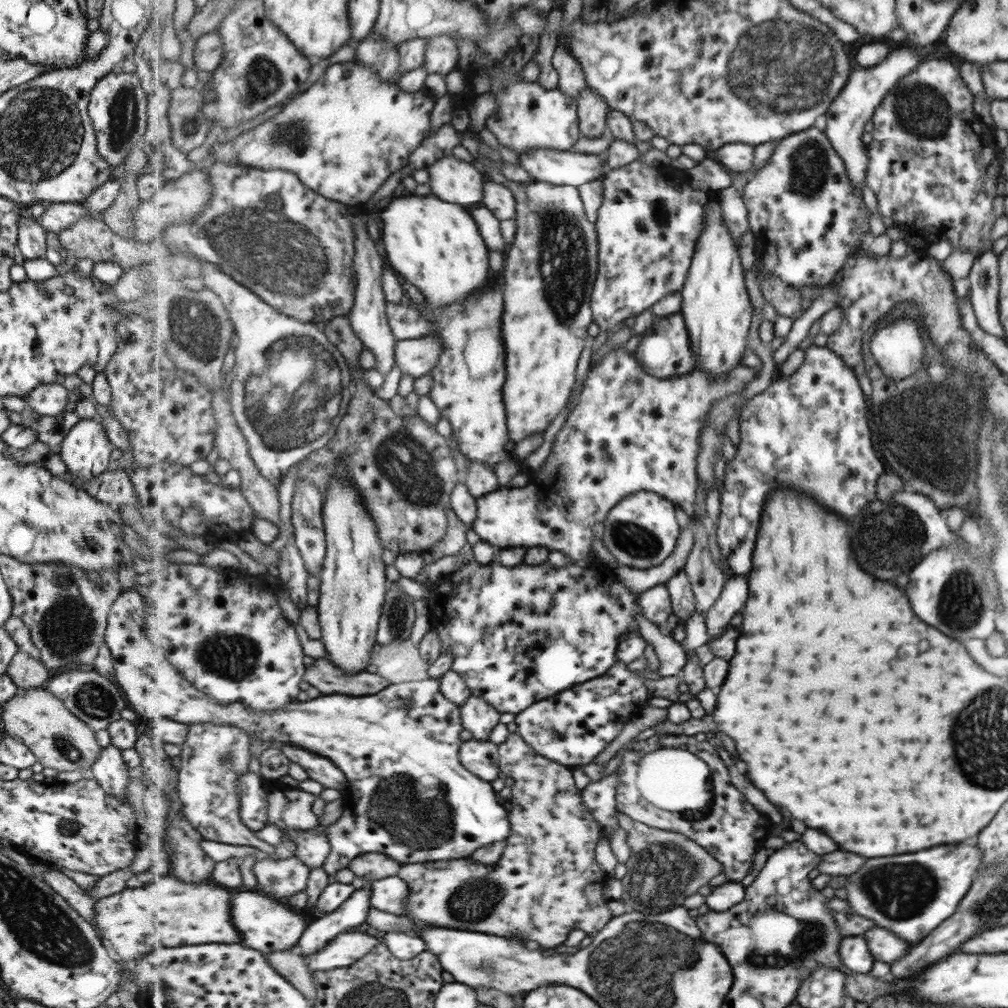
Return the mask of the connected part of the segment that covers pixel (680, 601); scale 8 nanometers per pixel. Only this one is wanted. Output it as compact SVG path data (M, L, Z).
M681 569L665 585L669 589L678 623L685 626L687 620L693 618L692 614L698 612L696 610L696 596L689 575L685 569Z

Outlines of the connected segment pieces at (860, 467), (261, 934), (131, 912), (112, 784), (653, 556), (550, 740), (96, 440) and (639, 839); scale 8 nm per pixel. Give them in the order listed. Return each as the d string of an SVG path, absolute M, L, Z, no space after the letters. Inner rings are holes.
M809 346L806 350L805 363L801 365L793 375L788 378L777 378L774 384L761 394L754 396L748 405L744 408L744 413L739 419L740 443L737 447L736 454L732 461L726 466L725 478L720 483L720 506L721 513L717 522L716 541L722 550L722 556L729 562L732 574L750 575L754 566L754 554L757 544L757 534L760 532L761 520L763 516L763 508L767 504L768 499L773 490L779 488L801 488L803 494L813 494L813 498L821 498L821 502L825 502L825 506L829 506L829 510L833 510L835 514L841 514L845 518L857 514L859 508L863 508L865 504L875 500L875 482L878 482L883 476L883 466L881 462L875 458L873 449L871 448L872 438L869 438L867 424L865 424L865 402L863 402L863 394L861 394L861 386L859 380L856 379L855 372L843 362L833 351L829 351L827 346L816 347Z
M257 890L241 892L237 894L237 898L233 898L233 918L237 918L237 928L245 938L245 946L253 946L266 956L271 952L297 948L300 938L309 926L300 910L284 900L277 900Z
M167 876L163 882L155 880L143 888L125 888L119 894L101 896L93 904L94 917L92 924L102 940L106 940L123 963L135 964L151 950L157 948L177 948L185 945L203 945L209 942L241 944L241 936L229 922L229 900L233 894L213 884L185 884L173 876Z
M110 744L103 747L97 758L94 758L90 773L107 794L123 799L128 769L120 755L120 749Z
M640 491L625 497L611 510L604 522L601 540L621 566L649 570L663 564L673 554L679 540L679 527L683 524L683 516L675 510L673 504L674 501L664 495Z
M621 660L603 676L593 682L579 684L565 694L553 696L553 700L542 700L516 715L516 732L539 754L577 768L591 764L605 748L621 734L623 724L631 720L651 700L645 678L627 668Z
M83 418L63 437L58 455L71 478L77 478L77 482L89 482L105 471L113 449L99 419Z
M619 812L621 826L629 835L627 843L633 853L626 863L626 875L621 879L624 888L621 900L630 910L643 915L669 912L683 906L687 896L699 892L705 884L725 871L723 864L715 856L711 856L703 846L693 842L685 834L649 827L629 818L626 812Z

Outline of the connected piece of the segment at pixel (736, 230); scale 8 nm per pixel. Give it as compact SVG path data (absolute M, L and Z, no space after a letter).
M734 187L721 190L720 198L725 222L731 234L739 242L741 236L745 236L749 230L752 230L750 227L748 206L744 198L739 195L739 192Z

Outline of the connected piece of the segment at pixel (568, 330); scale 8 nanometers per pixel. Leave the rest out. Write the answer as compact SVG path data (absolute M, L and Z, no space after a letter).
M467 130L461 134L461 145L472 153L474 162L481 167L488 180L507 186L516 198L517 231L511 248L506 252L502 271L506 285L503 331L509 368L504 402L508 408L510 437L518 444L534 434L545 432L561 410L567 409L577 378L577 362L583 358L583 348L589 346L591 340L587 328L594 322L592 292L599 269L600 239L596 223L588 219L580 187L537 180L526 184L507 180L489 159L476 153L478 142L472 132Z

